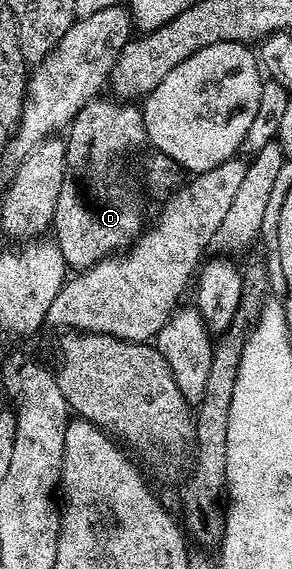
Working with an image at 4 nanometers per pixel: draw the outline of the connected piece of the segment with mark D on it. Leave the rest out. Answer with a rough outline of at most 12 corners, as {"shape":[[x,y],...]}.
{"shape":[[131,100],[87,101],[66,129],[51,232],[86,271],[127,250],[143,199],[119,173],[145,140]]}

